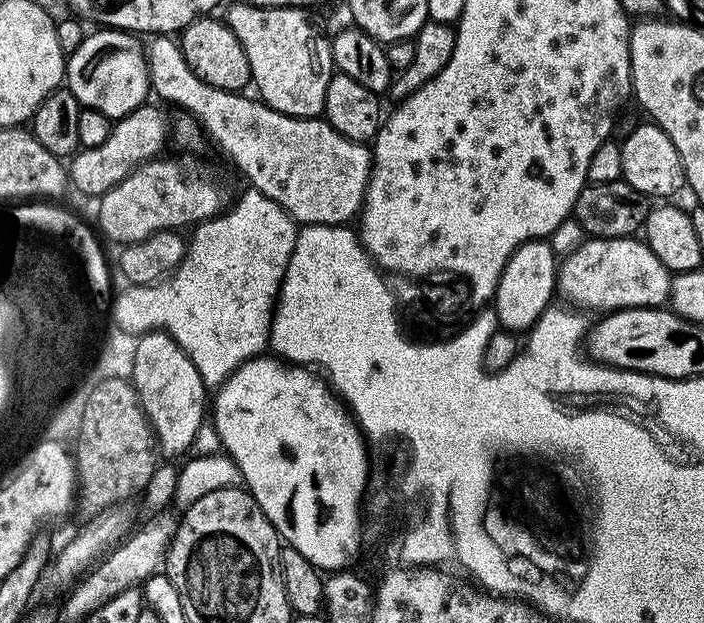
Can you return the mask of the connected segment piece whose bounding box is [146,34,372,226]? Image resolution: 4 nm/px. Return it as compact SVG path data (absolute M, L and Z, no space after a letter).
M156 34L151 37L152 41L147 41L146 55L148 57L148 82L151 91L154 93L157 101L163 102L165 105L177 104L180 110L185 110L190 113L199 122L199 125L208 131L208 136L232 159L232 164L249 180L248 184L253 189L260 191L270 199L273 199L278 206L282 207L292 216L297 225L303 226L306 224L342 224L347 225L349 222L355 221L360 215L360 209L364 206L364 195L368 189L368 179L372 173L372 150L368 144L359 144L353 140L347 140L342 134L338 134L338 130L334 130L328 125L327 120L323 118L304 119L302 117L290 117L286 114L279 113L278 110L271 109L270 106L263 103L259 98L248 97L248 94L239 92L227 92L226 90L218 90L214 86L210 86L206 82L202 82L202 78L198 78L198 74L194 74L190 70L190 66L186 62L186 58L182 54L179 43L171 35Z

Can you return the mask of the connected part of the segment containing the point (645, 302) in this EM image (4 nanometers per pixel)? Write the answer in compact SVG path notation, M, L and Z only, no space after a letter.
M632 236L606 237L604 239L588 238L571 254L559 261L556 274L556 292L559 295L564 295L570 303L577 304L580 308L597 308L600 314L615 312L617 308L658 308L669 303L672 295L672 277L673 273L669 272L666 266L662 266L662 262L658 262L658 254L654 254L654 250L650 250L650 246L645 244L643 239L633 238Z

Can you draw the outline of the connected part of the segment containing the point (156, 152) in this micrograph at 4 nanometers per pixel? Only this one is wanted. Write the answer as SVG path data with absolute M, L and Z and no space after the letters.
M152 102L145 103L121 120L115 121L110 138L106 138L102 146L80 148L67 165L70 184L84 193L103 196L118 182L122 182L122 178L130 175L138 165L157 159L163 153L160 151L163 150L168 136L170 140L170 120L164 117L163 107L160 109L155 106L160 107Z

